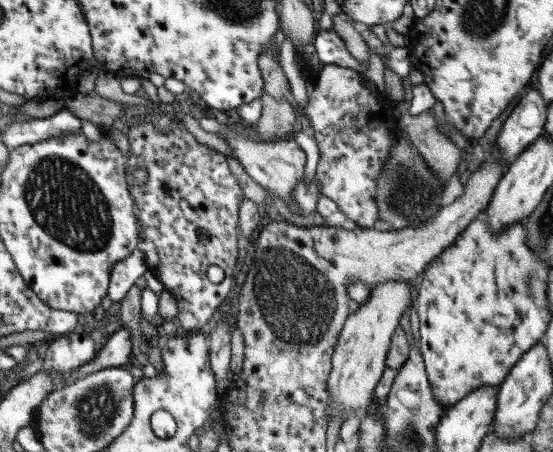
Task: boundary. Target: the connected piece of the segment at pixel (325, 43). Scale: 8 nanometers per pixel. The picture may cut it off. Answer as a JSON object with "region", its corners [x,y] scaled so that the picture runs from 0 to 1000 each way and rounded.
{"region":[[[600,64],[575,66],[564,82],[568,86],[564,102],[568,102],[568,111],[582,142],[604,142],[651,162],[662,155],[665,137],[647,139],[647,135],[640,135],[626,113],[618,86]]]}

